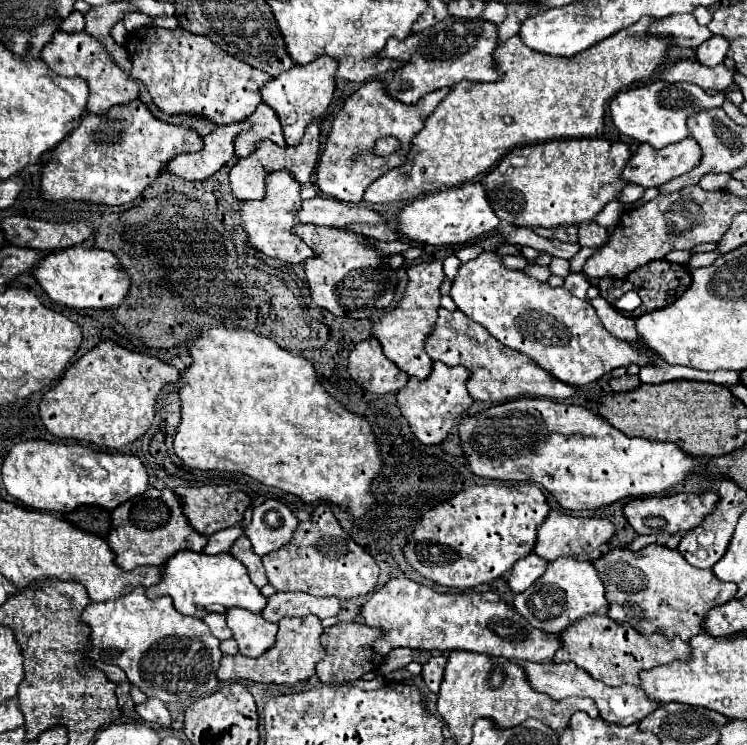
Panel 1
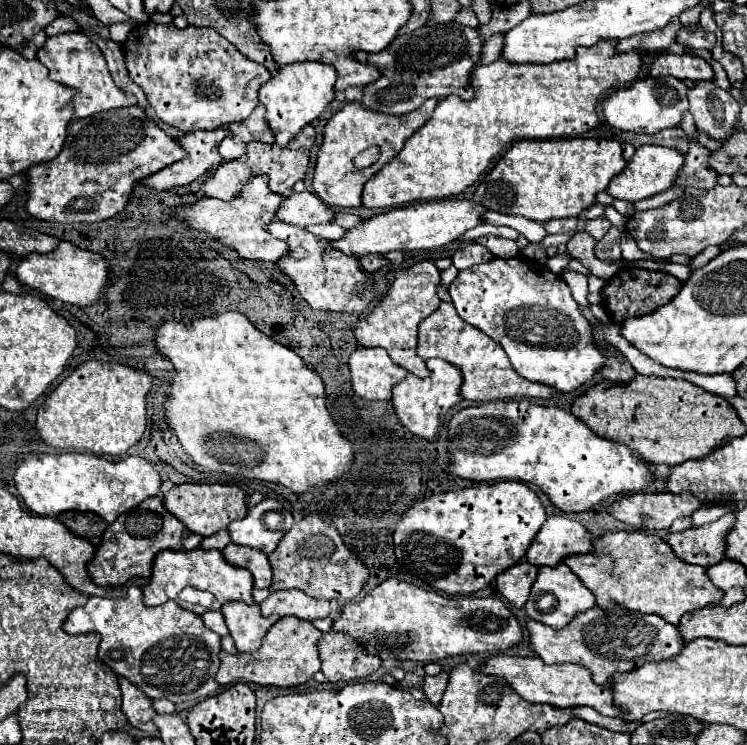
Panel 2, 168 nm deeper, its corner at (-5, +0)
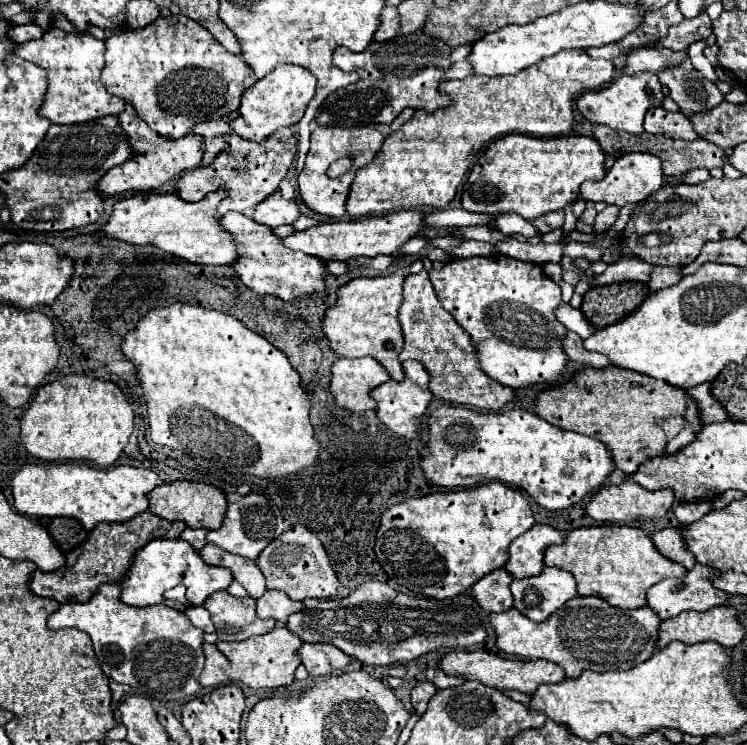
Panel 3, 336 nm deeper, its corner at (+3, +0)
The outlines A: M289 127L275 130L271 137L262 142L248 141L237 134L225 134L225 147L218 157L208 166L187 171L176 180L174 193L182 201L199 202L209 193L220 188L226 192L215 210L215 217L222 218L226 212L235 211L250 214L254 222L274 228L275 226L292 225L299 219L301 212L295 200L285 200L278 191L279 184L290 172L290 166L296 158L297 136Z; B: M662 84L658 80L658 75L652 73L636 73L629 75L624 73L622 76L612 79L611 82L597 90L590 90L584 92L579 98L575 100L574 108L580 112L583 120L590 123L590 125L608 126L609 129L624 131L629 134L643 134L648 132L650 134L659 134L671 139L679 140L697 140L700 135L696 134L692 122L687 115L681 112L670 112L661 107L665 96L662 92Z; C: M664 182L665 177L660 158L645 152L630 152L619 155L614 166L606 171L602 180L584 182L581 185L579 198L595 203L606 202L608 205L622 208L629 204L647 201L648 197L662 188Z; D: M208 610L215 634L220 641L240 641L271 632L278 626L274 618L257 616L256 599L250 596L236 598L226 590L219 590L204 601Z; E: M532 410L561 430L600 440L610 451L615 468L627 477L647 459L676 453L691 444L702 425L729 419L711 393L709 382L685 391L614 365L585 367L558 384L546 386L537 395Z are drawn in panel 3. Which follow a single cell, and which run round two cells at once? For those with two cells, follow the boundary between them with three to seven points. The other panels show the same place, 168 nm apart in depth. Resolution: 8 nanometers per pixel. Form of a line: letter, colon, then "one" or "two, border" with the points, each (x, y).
A: two, border (277, 191), (274, 191), (260, 201), (250, 213)
B: two, border (660, 107), (653, 105), (644, 114), (642, 127), (645, 130)
C: one
D: one
E: two, border (684, 391), (695, 402), (703, 424)

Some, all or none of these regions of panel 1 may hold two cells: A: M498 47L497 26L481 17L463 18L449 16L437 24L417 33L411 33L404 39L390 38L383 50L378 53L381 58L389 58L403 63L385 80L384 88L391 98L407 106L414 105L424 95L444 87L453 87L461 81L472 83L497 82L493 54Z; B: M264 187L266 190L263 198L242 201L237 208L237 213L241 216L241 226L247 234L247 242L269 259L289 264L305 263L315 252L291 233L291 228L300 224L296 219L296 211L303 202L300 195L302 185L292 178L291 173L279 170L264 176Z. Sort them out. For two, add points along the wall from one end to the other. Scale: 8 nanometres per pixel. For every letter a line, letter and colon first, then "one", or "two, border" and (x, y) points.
A: one
B: one

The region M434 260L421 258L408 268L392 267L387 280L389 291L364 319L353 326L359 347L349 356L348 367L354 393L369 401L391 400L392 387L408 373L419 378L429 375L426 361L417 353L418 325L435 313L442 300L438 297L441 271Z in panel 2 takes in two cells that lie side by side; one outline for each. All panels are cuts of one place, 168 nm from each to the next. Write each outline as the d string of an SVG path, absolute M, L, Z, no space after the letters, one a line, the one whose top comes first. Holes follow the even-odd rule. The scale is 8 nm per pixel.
M422 257L421 261L406 269L392 267L387 276L389 291L382 296L380 303L373 311L353 326L355 340L359 346L385 348L394 363L419 378L427 378L429 371L426 361L420 358L417 353L418 325L424 318L435 313L437 307L442 303L438 297L441 271L434 262L434 260Z
M362 347L353 350L349 356L348 367L351 373L351 385L354 393L369 401L391 400L392 387L402 382L408 370L394 363L387 350L381 347Z

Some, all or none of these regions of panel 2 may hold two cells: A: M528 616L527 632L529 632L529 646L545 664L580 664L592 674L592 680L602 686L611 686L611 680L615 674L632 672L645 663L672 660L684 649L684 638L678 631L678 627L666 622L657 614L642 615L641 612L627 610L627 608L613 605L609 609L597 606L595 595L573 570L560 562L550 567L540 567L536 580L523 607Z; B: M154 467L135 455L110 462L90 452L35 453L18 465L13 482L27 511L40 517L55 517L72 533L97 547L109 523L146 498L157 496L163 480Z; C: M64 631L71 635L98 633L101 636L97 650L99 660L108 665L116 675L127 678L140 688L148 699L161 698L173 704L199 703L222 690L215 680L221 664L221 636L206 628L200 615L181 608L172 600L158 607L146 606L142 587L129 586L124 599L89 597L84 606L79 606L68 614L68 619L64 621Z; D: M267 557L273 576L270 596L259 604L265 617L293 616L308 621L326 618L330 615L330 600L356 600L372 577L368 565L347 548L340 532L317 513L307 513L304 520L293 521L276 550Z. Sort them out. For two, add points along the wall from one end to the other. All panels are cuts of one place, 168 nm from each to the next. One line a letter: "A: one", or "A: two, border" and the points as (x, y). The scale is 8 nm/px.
A: two, border (596, 606), (580, 611), (560, 629), (554, 629), (536, 619), (529, 619)
B: two, border (55, 517), (64, 511), (76, 510), (79, 512), (97, 513), (108, 523)
C: one
D: two, border (271, 591), (295, 588), (317, 599), (323, 598), (328, 601)

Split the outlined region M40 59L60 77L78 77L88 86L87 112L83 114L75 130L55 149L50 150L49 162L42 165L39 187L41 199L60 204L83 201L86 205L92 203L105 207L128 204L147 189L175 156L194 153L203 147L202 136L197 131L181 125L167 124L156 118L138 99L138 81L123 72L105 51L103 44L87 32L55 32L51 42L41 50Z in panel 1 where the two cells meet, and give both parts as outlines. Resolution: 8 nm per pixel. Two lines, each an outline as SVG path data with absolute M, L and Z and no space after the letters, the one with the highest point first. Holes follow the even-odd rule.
M63 32L53 34L51 42L41 50L40 59L60 77L78 77L88 86L86 111L93 114L105 114L113 106L126 104L138 99L138 81L123 72L115 64L112 56L105 51L103 44L87 32Z
M139 99L113 106L105 114L86 112L75 130L50 150L49 162L42 165L39 194L51 203L83 201L105 207L128 204L175 156L202 147L202 136L197 131L162 122Z

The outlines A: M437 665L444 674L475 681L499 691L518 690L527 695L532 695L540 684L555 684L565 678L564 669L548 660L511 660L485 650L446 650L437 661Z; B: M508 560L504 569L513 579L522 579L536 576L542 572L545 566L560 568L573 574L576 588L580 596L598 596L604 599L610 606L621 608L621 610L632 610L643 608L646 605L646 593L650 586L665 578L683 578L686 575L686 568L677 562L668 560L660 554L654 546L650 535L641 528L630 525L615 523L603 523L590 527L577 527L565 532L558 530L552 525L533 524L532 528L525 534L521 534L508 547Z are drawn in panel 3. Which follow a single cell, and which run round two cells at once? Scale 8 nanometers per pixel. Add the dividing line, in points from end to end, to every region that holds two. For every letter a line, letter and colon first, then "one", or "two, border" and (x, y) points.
A: one
B: two, border (564, 532), (563, 540), (560, 543), (550, 545), (543, 552), (543, 563), (545, 565)

